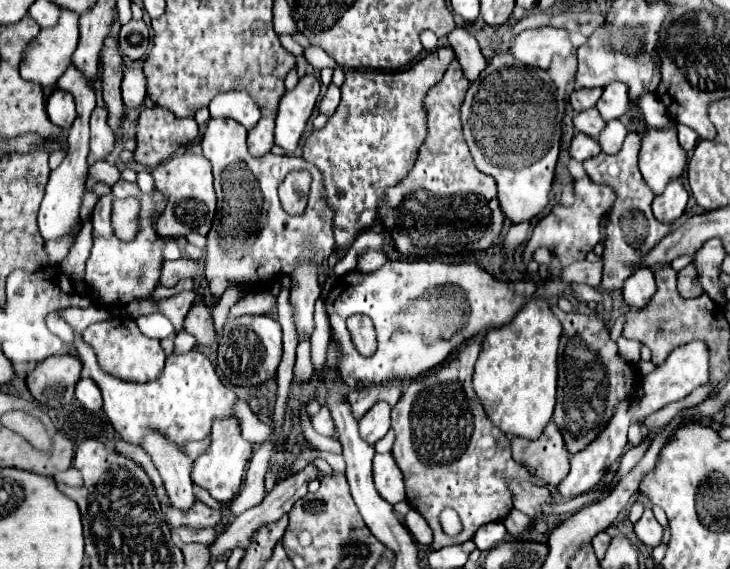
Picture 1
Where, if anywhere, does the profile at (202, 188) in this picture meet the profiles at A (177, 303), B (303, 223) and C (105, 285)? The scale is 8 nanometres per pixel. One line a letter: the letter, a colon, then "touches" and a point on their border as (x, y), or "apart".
A: apart
B: touches (213, 188)
C: touches (164, 197)

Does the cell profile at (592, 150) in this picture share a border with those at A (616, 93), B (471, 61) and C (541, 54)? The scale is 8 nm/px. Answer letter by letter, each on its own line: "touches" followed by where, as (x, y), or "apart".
A: apart
B: apart
C: apart

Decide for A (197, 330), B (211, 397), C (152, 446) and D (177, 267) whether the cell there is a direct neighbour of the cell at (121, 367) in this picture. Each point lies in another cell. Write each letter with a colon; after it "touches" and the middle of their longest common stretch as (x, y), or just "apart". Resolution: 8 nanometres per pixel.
A: apart
B: touches (118, 376)
C: apart
D: apart

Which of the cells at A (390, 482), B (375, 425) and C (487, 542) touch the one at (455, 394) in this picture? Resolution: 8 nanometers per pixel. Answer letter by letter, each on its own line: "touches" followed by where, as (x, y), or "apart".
A: touches (401, 474)
B: touches (390, 418)
C: touches (485, 524)

